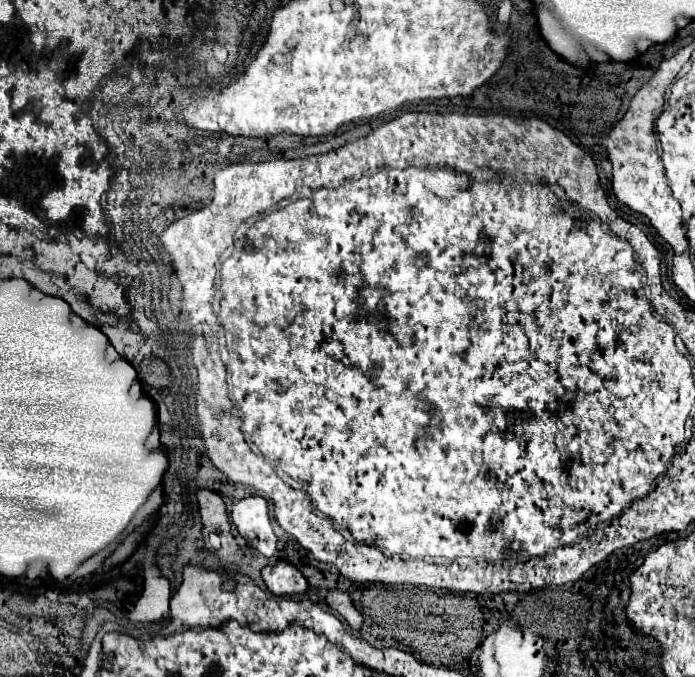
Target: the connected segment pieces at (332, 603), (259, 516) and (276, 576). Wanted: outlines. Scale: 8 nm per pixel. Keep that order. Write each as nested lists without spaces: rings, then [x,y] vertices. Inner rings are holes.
[[[328,590],[328,594],[326,594],[326,604],[328,604],[332,610],[336,610],[336,612],[350,624],[350,628],[360,630],[364,618],[362,618],[362,614],[356,610],[352,598],[350,598],[346,592]]]
[[[262,496],[242,498],[232,506],[230,520],[236,526],[238,534],[260,554],[272,558],[276,554],[276,534],[272,532],[268,504]],[[260,536],[264,540],[260,540]]]
[[[280,560],[274,566],[262,568],[262,578],[268,586],[268,590],[276,596],[286,594],[302,594],[308,590],[306,578],[300,574],[296,566],[292,566],[288,560]]]

